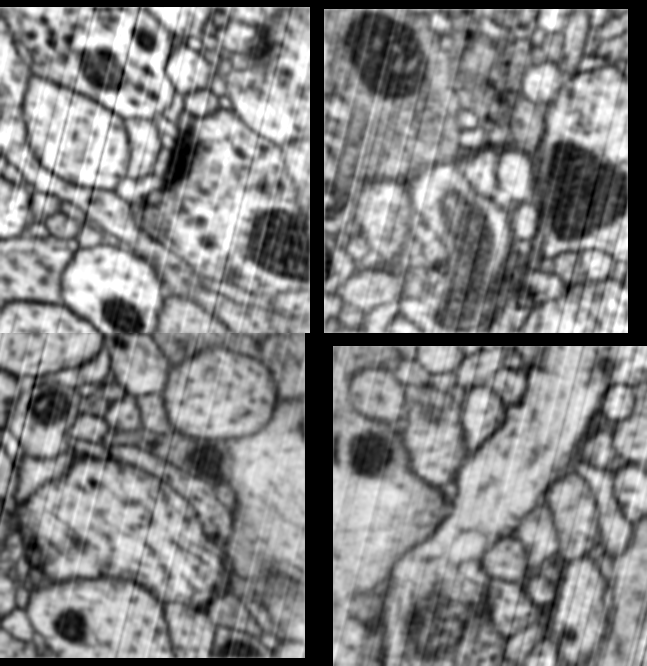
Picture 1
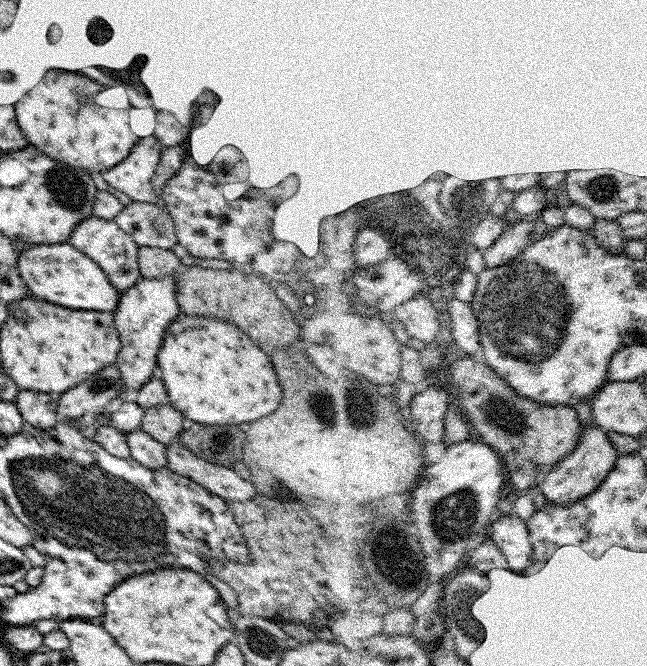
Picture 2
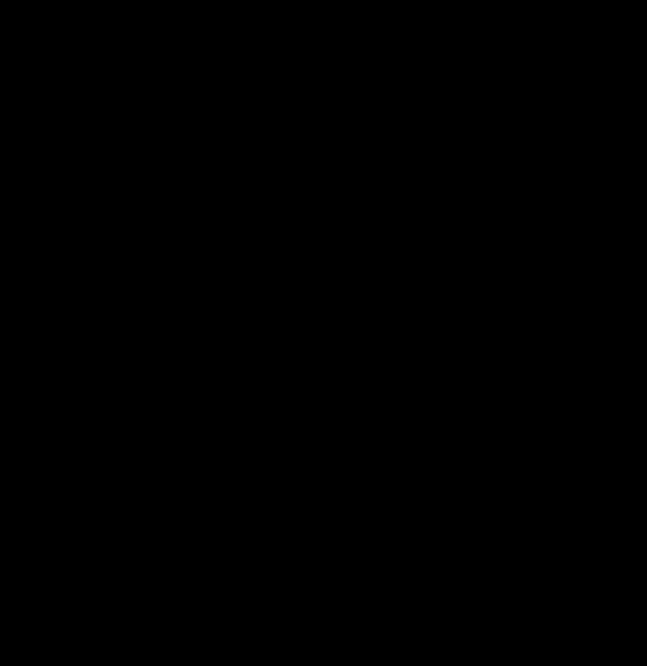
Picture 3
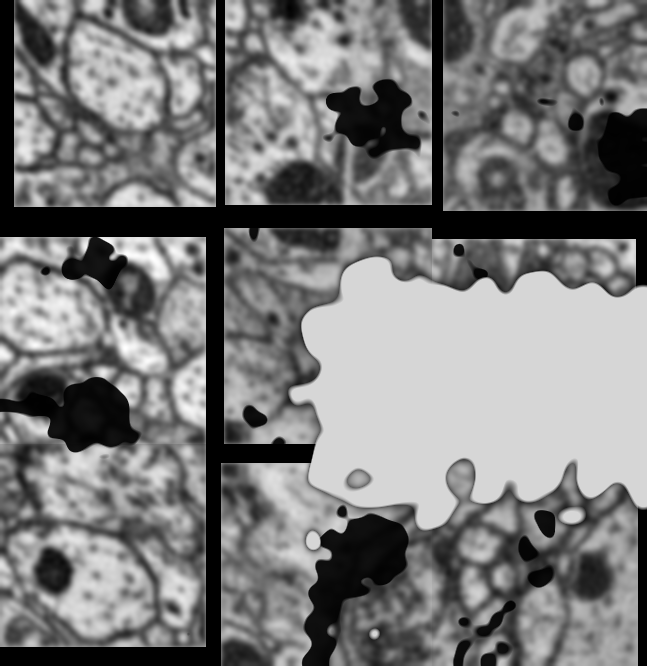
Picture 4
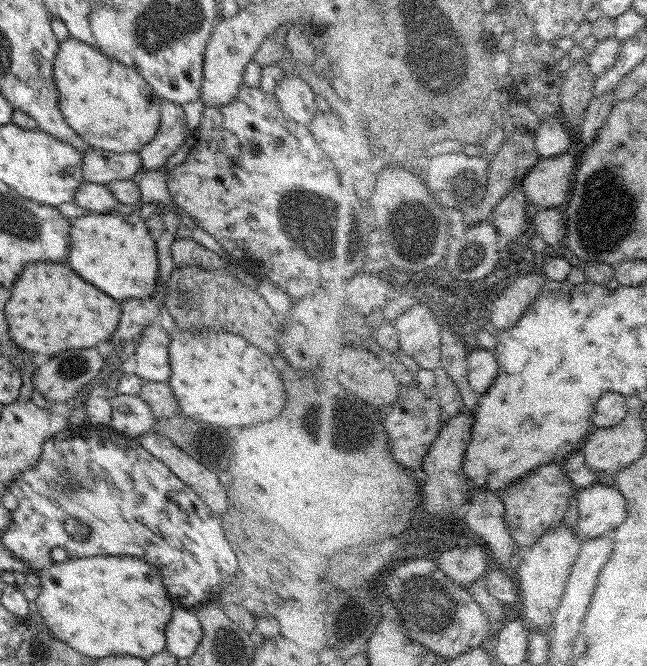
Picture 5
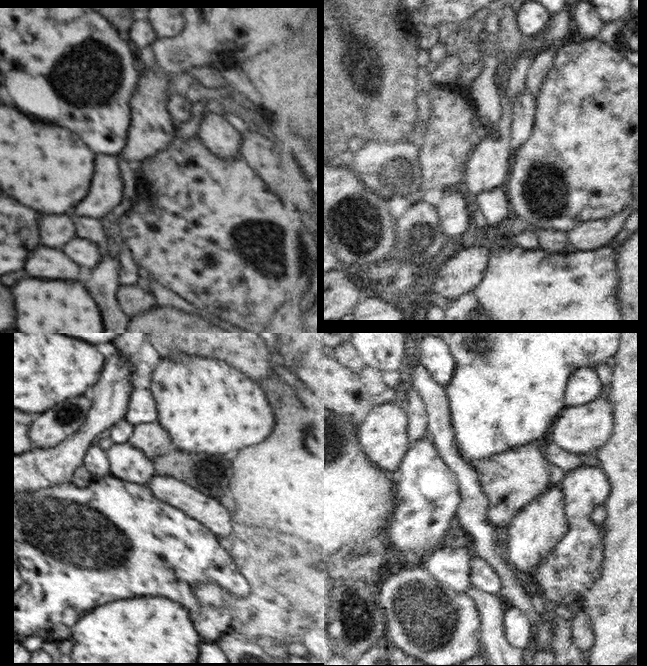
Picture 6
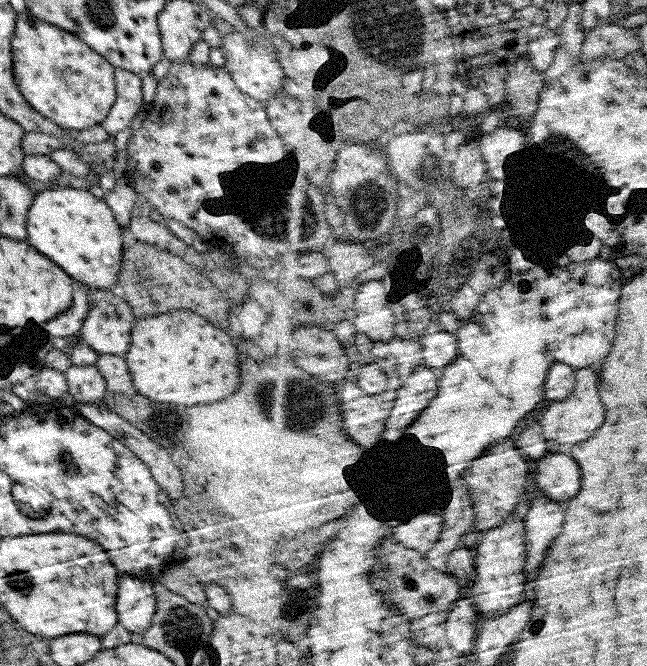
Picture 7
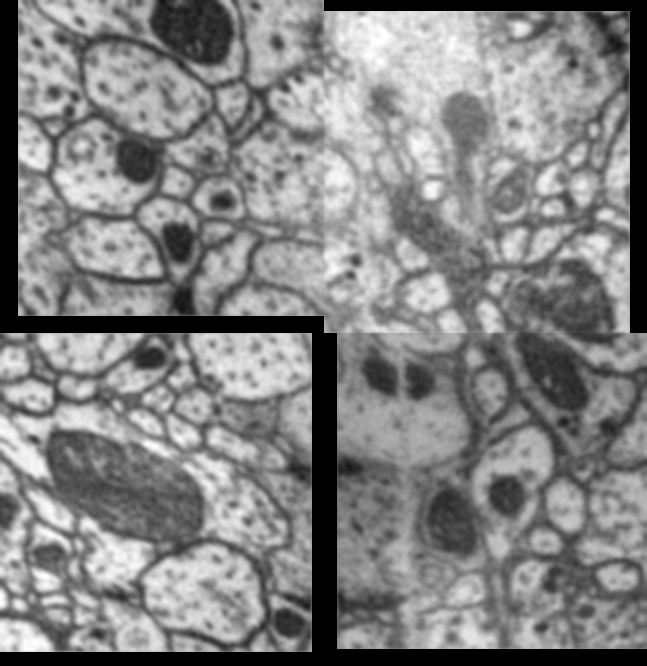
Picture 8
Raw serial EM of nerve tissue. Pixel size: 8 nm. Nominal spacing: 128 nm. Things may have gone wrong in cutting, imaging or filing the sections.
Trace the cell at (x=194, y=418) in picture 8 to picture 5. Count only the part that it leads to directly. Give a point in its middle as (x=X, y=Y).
(x=158, y=395)

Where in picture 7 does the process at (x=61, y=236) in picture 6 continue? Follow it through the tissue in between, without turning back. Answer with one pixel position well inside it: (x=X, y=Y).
(x=34, y=143)

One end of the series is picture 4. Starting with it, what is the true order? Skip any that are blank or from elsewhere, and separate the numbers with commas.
4, 1, 7, 5, 6, 2, 8

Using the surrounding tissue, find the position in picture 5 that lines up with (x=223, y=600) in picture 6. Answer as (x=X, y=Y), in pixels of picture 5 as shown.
(x=204, y=567)

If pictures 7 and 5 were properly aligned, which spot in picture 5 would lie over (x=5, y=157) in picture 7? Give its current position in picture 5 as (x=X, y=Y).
(x=51, y=184)

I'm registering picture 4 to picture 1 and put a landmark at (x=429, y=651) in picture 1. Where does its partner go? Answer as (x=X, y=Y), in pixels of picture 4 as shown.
(x=399, y=637)

